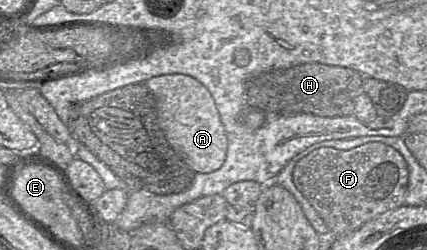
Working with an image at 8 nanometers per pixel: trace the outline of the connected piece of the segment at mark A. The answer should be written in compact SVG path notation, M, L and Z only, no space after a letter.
M184 74L152 77L144 82L158 103L159 124L174 149L195 173L211 173L224 164L228 141L215 102L195 78Z

